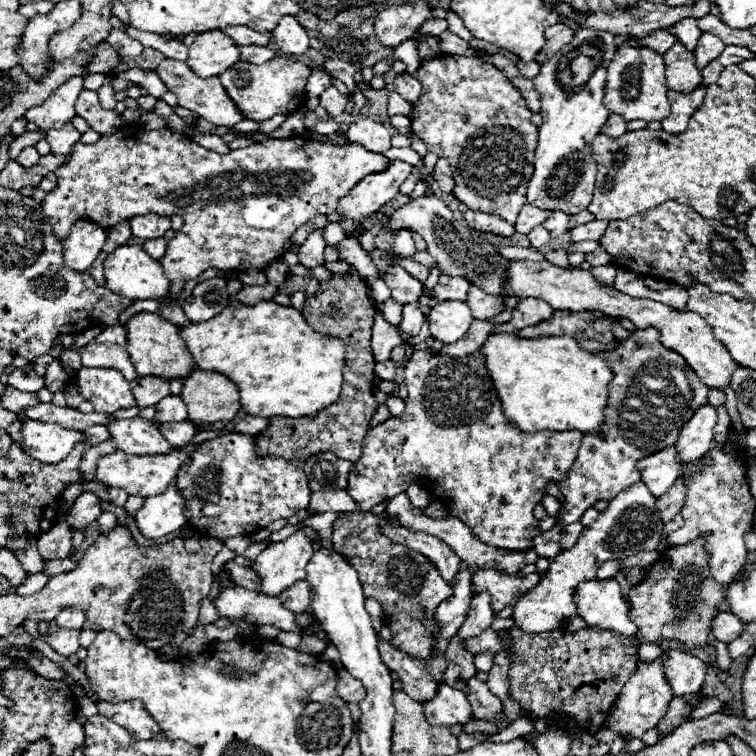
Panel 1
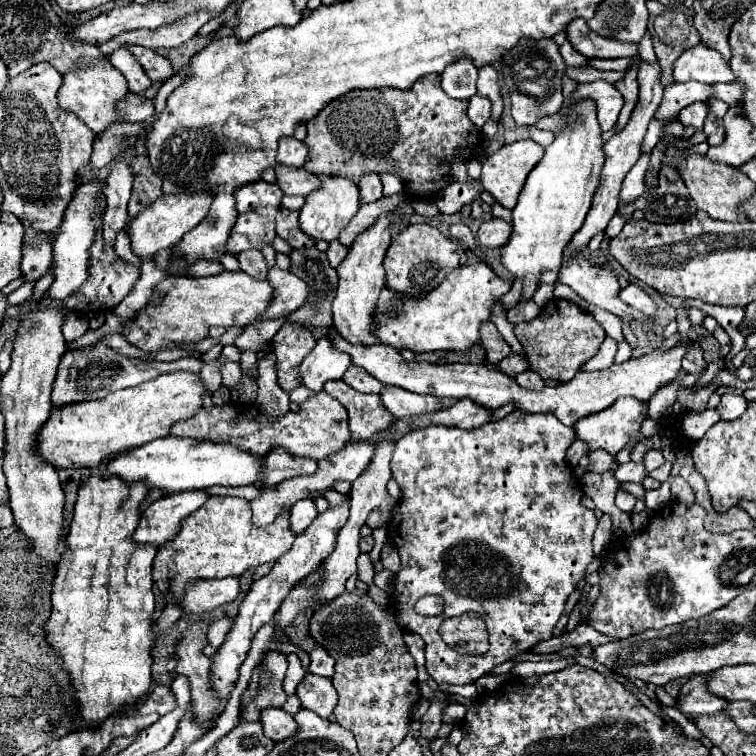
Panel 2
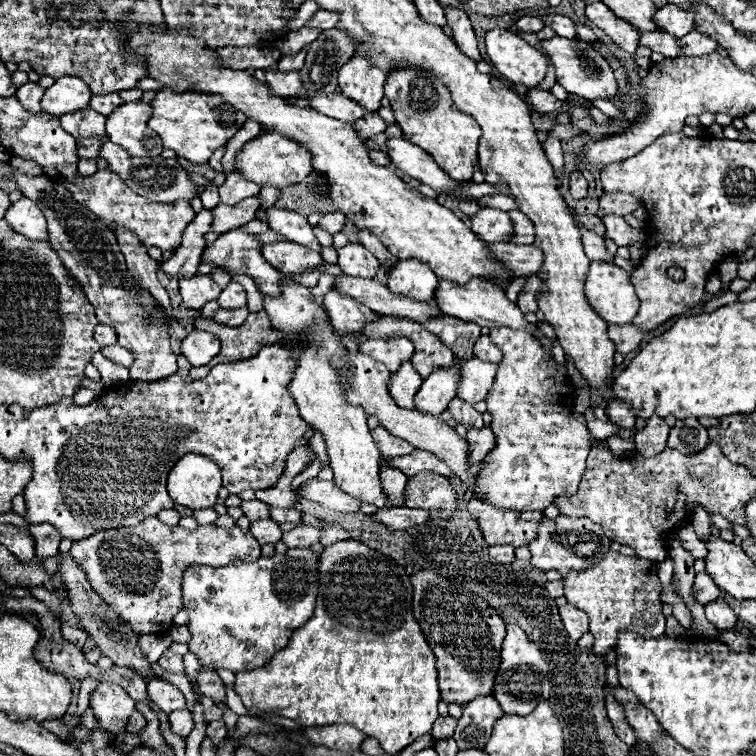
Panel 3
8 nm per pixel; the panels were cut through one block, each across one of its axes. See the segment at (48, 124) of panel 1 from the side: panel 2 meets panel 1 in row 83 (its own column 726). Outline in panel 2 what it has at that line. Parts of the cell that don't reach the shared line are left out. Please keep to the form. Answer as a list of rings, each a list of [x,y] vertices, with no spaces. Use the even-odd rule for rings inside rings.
[[[704,44],[694,46],[692,50],[684,52],[672,70],[674,82],[702,82],[702,84],[716,84],[716,82],[732,82],[732,70],[724,62],[722,54],[716,50],[706,48]]]

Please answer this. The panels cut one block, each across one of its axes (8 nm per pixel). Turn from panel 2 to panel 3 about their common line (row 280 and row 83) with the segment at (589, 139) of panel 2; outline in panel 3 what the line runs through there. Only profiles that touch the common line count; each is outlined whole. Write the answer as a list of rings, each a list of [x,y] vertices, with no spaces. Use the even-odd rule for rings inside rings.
[[[494,28],[486,34],[486,54],[490,58],[490,64],[512,84],[520,82],[528,88],[534,88],[544,80],[544,74],[546,74],[544,56],[536,48],[532,48],[528,42],[524,42],[518,34],[506,28]]]

